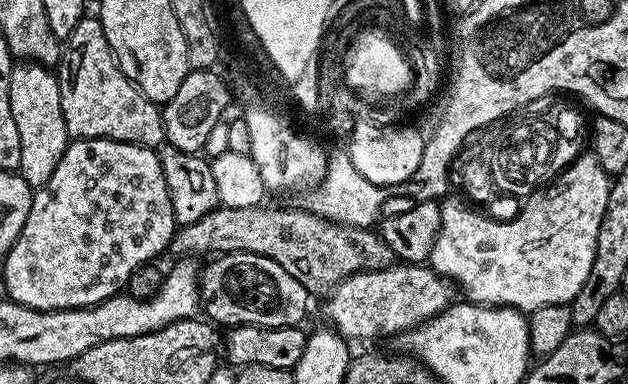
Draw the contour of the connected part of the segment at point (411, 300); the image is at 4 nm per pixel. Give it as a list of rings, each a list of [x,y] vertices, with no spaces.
[[[394,263],[384,269],[353,273],[347,279],[340,281],[332,293],[324,298],[325,317],[330,321],[326,322],[333,332],[353,343],[373,341],[376,337],[393,339],[399,333],[405,333],[408,329],[414,329],[416,325],[422,325],[425,321],[438,317],[454,300],[452,292],[454,293],[454,290],[450,282],[437,274],[433,268],[426,267],[424,264]]]

